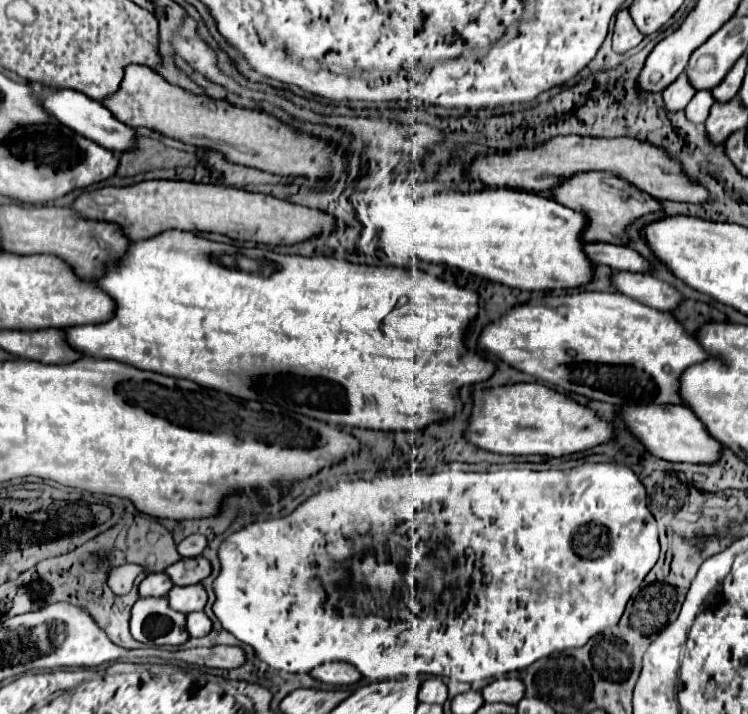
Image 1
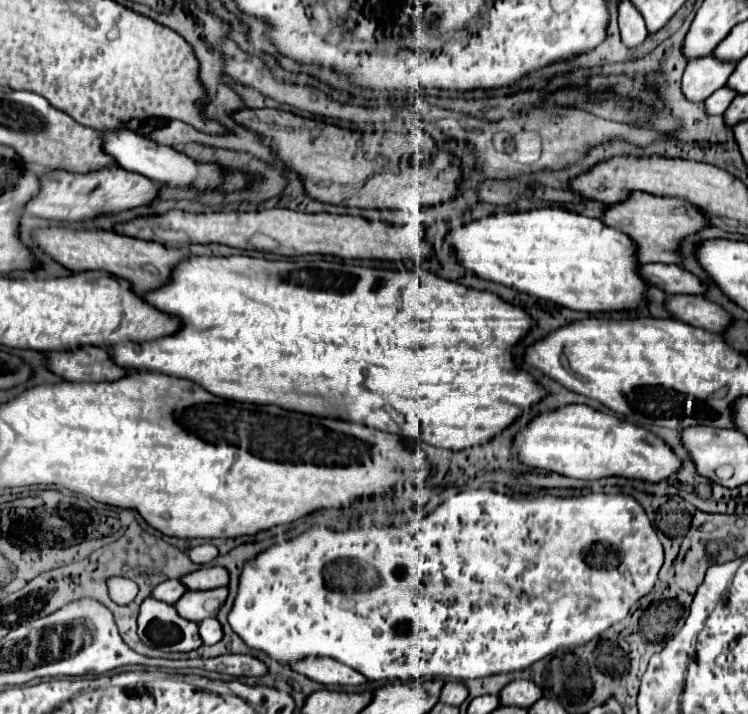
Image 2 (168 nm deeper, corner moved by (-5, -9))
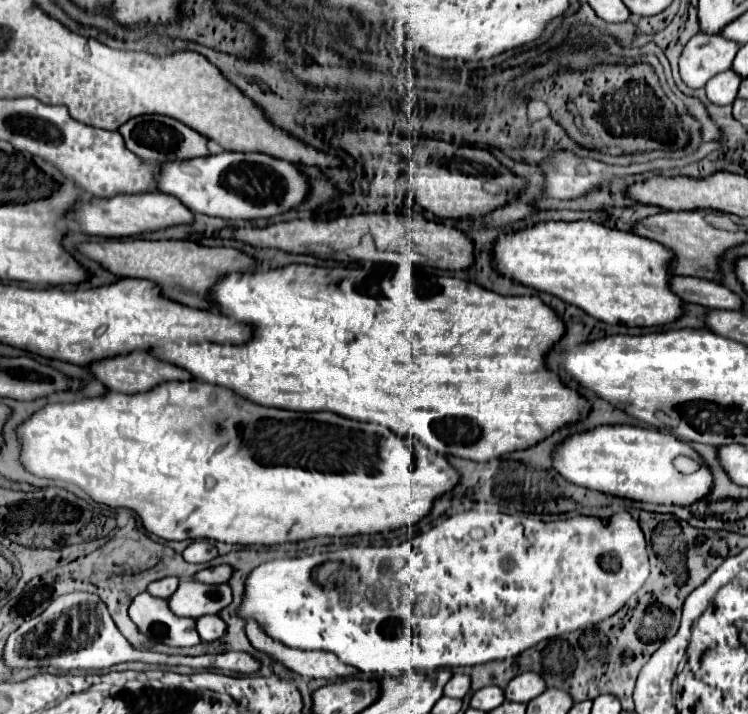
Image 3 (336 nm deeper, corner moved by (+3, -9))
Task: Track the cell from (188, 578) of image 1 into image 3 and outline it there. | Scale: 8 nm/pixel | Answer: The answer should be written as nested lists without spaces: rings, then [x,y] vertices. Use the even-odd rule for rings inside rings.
[[[222,564],[222,566],[214,566],[214,568],[206,568],[206,570],[198,572],[194,576],[194,580],[204,582],[204,584],[226,584],[230,576],[232,576],[232,568]]]

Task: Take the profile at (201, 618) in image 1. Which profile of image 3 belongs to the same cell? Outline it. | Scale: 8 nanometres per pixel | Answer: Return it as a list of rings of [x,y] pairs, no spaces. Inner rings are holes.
[[[210,614],[210,616],[196,620],[196,630],[198,630],[198,634],[204,642],[212,642],[212,640],[218,640],[224,634],[226,622],[218,614],[216,616]]]

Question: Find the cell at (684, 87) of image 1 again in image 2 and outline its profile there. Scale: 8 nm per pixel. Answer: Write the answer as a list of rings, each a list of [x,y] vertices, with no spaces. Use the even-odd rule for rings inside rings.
[[[712,54],[688,62],[682,76],[682,94],[690,102],[704,102],[714,90],[722,88],[732,74],[732,62],[718,62]]]

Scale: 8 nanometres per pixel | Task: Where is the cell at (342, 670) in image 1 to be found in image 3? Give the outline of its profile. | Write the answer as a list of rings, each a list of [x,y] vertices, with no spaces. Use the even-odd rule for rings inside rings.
[[[252,620],[246,622],[246,636],[256,650],[262,650],[262,652],[270,654],[278,662],[282,662],[286,668],[290,668],[290,670],[294,670],[302,676],[310,676],[310,678],[348,678],[348,676],[358,672],[354,666],[348,666],[348,664],[340,662],[336,658],[336,654],[332,654],[332,652],[298,650],[298,648],[284,646],[282,642],[276,642],[274,638],[268,638],[268,634],[264,634],[264,630],[260,630],[260,626],[256,626],[256,622],[252,622]]]

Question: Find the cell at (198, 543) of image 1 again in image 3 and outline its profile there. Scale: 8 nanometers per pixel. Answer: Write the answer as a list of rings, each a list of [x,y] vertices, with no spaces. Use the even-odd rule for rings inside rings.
[[[194,540],[184,552],[182,552],[184,560],[186,562],[194,562],[194,564],[200,564],[200,562],[210,562],[218,556],[218,550],[214,548],[214,544],[210,544],[208,540]]]

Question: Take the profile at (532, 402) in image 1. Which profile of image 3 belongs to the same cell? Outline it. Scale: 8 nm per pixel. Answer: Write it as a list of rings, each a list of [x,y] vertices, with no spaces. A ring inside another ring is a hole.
[[[600,426],[560,444],[554,452],[554,470],[578,486],[638,502],[690,506],[708,498],[714,486],[710,470],[702,466],[694,474],[680,474],[674,468],[676,456],[690,456],[702,462],[702,456],[674,434],[638,426]]]

